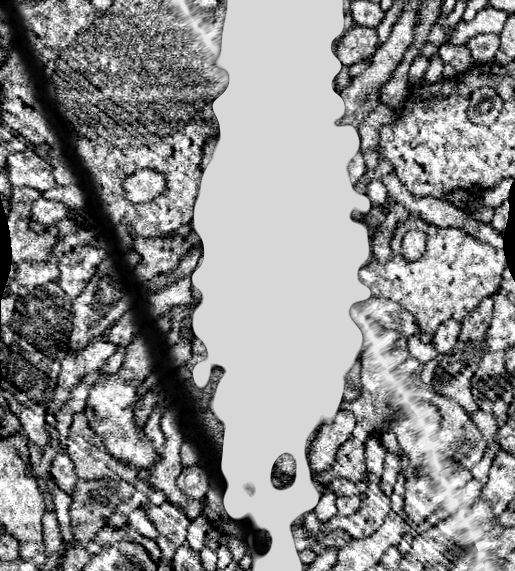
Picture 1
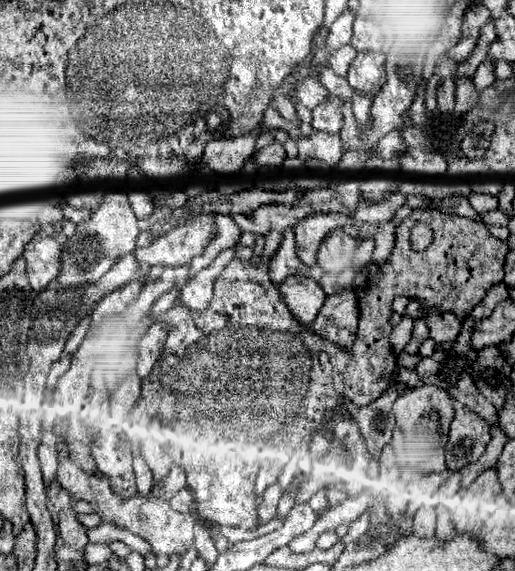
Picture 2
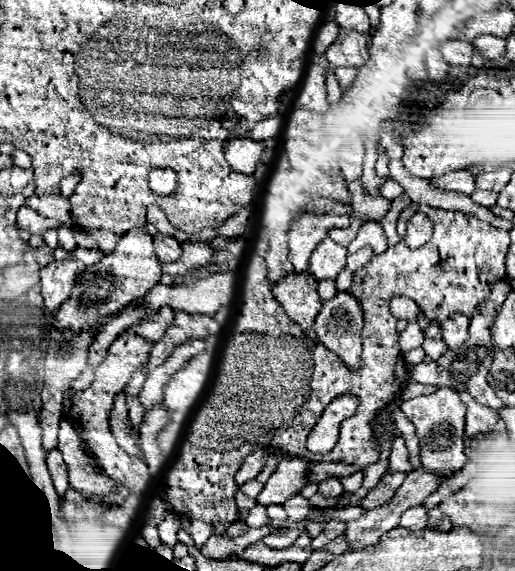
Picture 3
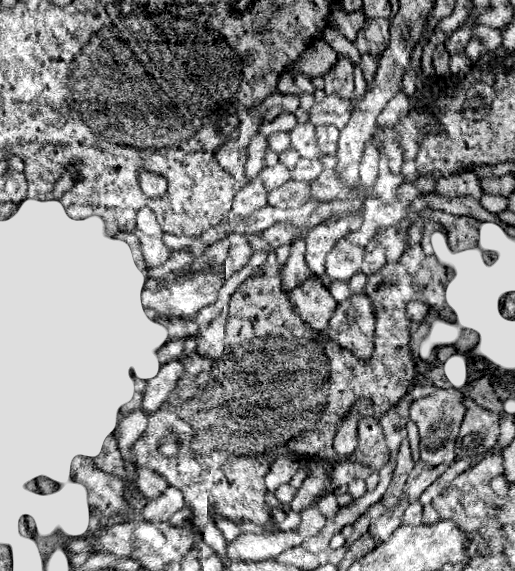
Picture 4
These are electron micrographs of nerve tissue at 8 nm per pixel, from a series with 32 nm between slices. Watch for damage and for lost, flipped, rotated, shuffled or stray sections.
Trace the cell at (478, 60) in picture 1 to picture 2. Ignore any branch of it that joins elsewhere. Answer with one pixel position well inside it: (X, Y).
(503, 69)

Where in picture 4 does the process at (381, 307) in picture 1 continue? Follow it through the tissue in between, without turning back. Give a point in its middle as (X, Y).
(417, 311)

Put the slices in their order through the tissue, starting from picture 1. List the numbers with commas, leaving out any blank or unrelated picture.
1, 3, 4, 2

